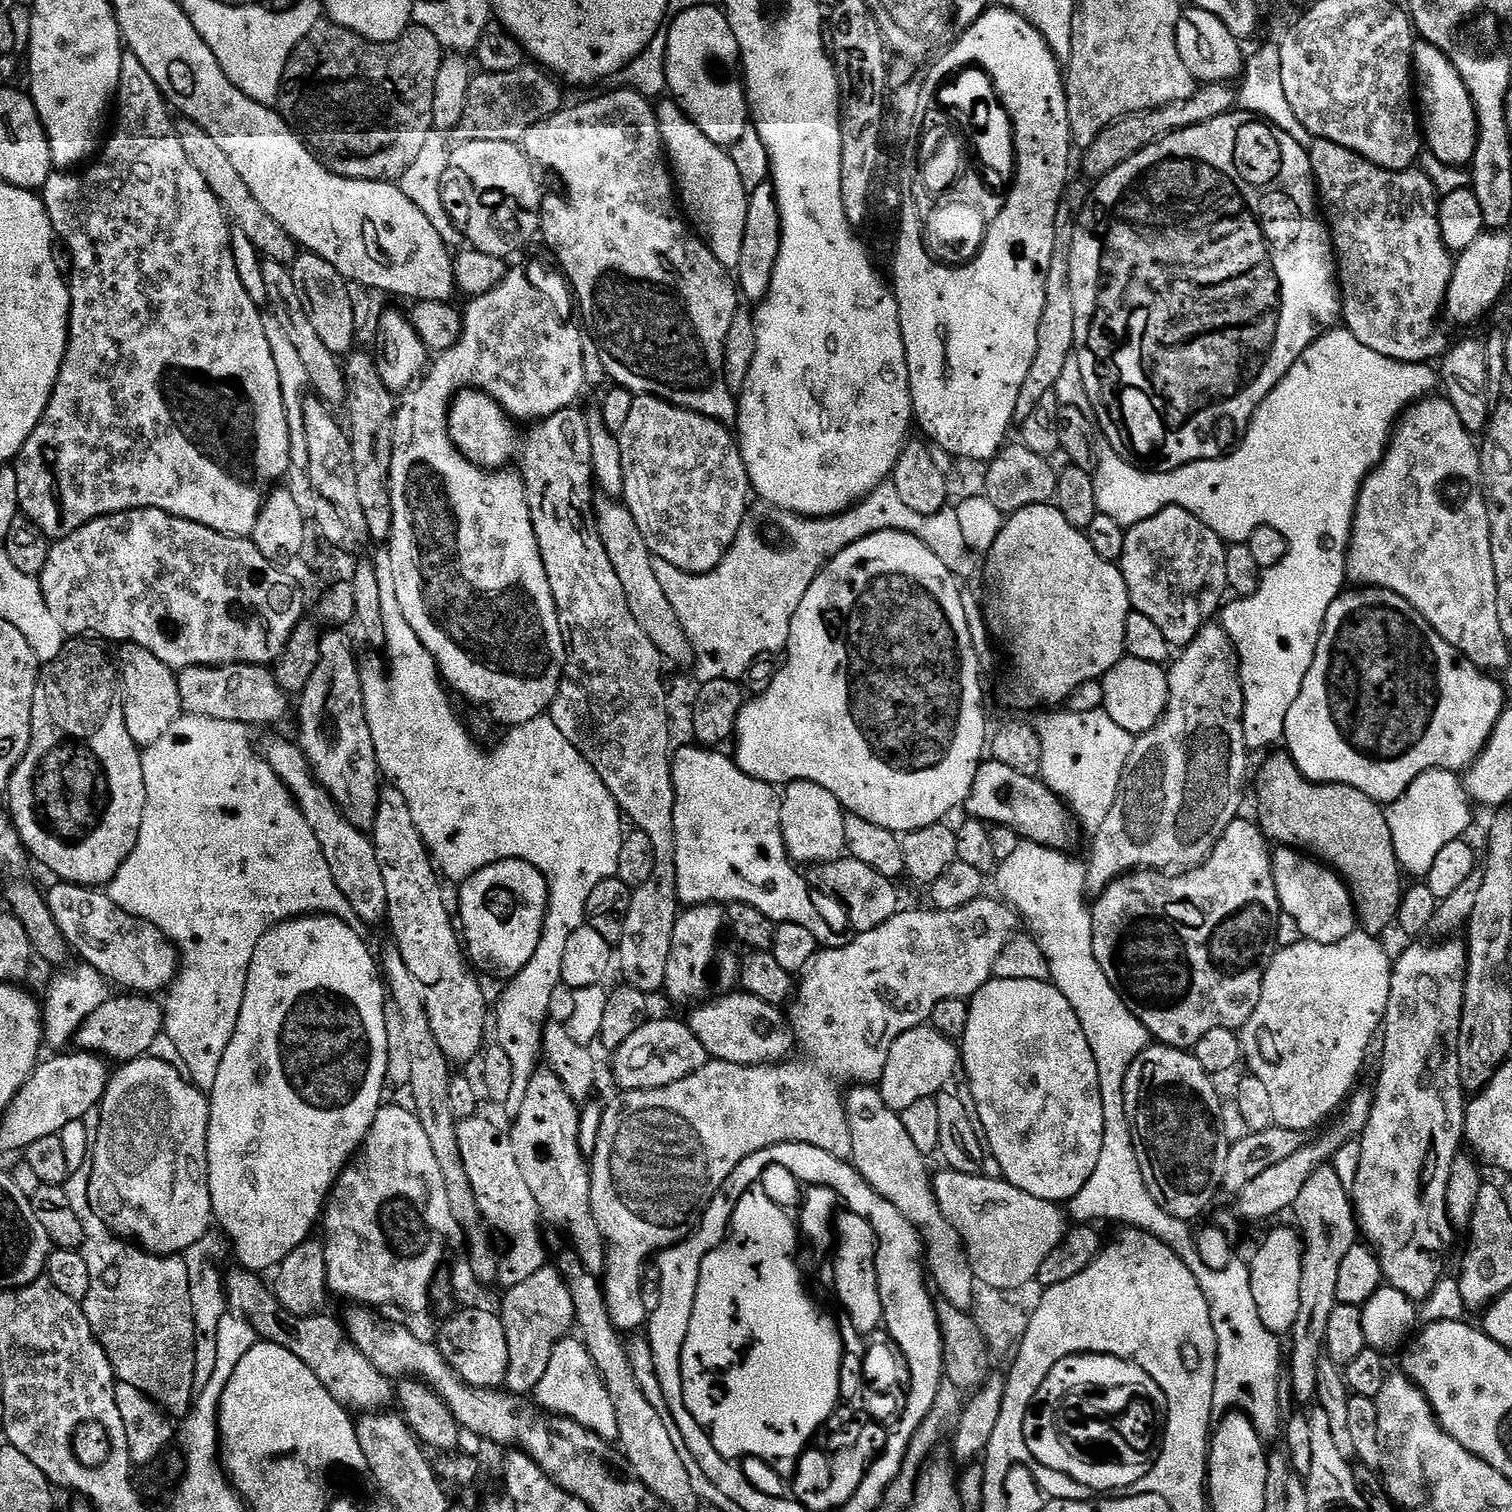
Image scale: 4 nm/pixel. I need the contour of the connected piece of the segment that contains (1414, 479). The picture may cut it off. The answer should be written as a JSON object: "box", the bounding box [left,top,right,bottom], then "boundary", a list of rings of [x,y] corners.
{"box":[1348,398,1510,670],"boundary":[[[1425,398],[1415,401],[1411,406],[1404,409],[1399,420],[1396,421],[1396,427],[1392,433],[1392,439],[1388,442],[1388,448],[1384,452],[1384,456],[1380,460],[1379,466],[1374,468],[1372,472],[1364,479],[1364,484],[1360,488],[1358,494],[1358,502],[1356,503],[1356,513],[1352,519],[1352,537],[1348,543],[1348,575],[1349,581],[1353,580],[1353,585],[1367,586],[1369,588],[1385,588],[1390,590],[1394,594],[1398,594],[1402,598],[1406,598],[1406,602],[1410,602],[1412,612],[1417,617],[1423,619],[1425,624],[1434,629],[1434,631],[1442,638],[1446,638],[1446,642],[1450,642],[1450,646],[1454,646],[1460,651],[1460,655],[1464,656],[1472,664],[1475,664],[1477,668],[1481,670],[1492,670],[1488,668],[1496,668],[1496,670],[1502,670],[1510,662],[1510,656],[1508,656],[1508,648],[1510,648],[1510,641],[1502,634],[1502,626],[1498,622],[1498,590],[1496,589],[1496,575],[1494,574],[1494,558],[1492,557],[1492,547],[1490,546],[1490,518],[1488,517],[1488,511],[1486,510],[1486,502],[1484,501],[1484,490],[1480,482],[1480,450],[1475,440],[1473,433],[1466,430],[1466,426],[1462,426],[1462,418],[1458,418],[1458,410],[1454,410],[1454,406],[1447,398],[1439,398],[1440,400],[1432,400],[1436,398]]]}

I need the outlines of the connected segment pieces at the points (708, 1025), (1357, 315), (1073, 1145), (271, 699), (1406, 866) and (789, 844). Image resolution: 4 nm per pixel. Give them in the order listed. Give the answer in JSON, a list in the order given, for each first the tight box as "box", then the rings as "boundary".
[{"box":[686,990,796,1066],"boundary":[[[733,990],[723,996],[709,998],[697,1003],[691,1009],[692,1017],[686,1023],[694,1030],[698,1042],[706,1046],[709,1057],[722,1062],[730,1062],[738,1066],[754,1066],[755,1064],[774,1064],[783,1062],[793,1055],[796,1048],[796,1037],[792,1034],[792,1026],[787,1015],[784,1016],[779,1007],[770,1002],[762,1002],[762,998],[754,998],[743,990]]]},{"box":[1308,139,1453,364],"boundary":[[[1313,139],[1308,149],[1312,178],[1316,181],[1322,216],[1332,234],[1336,249],[1338,287],[1342,297],[1342,324],[1362,346],[1403,364],[1415,364],[1418,358],[1436,362],[1443,357],[1446,344],[1428,340],[1436,328],[1436,319],[1446,308],[1453,253],[1448,251],[1440,229],[1440,200],[1428,204],[1429,216],[1404,216],[1404,172],[1379,168],[1364,156],[1346,150],[1329,140]]]},{"box":[962,978,1104,1202],"boundary":[[[1030,978],[990,979],[970,997],[968,1006],[970,1023],[966,1025],[966,1034],[962,1041],[962,1072],[968,1075],[968,1088],[972,1091],[971,1107],[975,1119],[982,1129],[983,1139],[990,1142],[990,1150],[994,1158],[1007,1174],[1006,1179],[1018,1190],[1026,1190],[1026,1194],[1034,1194],[1039,1200],[1070,1202],[1090,1182],[1090,1174],[1098,1166],[1098,1158],[1102,1154],[1102,1138],[1104,1137],[1104,1115],[1102,1114],[1102,1090],[1098,1082],[1098,1062],[1094,1062],[1094,1050],[1090,1050],[1090,1042],[1086,1042],[1086,1034],[1082,1030],[1082,1022],[1078,1022],[1078,1014],[1074,1014],[1074,1006],[1066,1002],[1056,985],[1043,980],[1030,982]]]},{"box":[176,664,289,724],"boundary":[[[222,664],[218,668],[185,668],[176,677],[181,709],[190,716],[218,718],[226,722],[276,724],[288,712],[289,693],[280,689],[275,675],[263,664]]]},{"box":[1386,768,1472,878],"boundary":[[[1432,768],[1419,776],[1400,800],[1387,805],[1386,815],[1390,826],[1390,838],[1394,842],[1394,854],[1401,869],[1412,878],[1426,878],[1434,858],[1447,844],[1461,839],[1472,824],[1470,797],[1461,777],[1454,772]]]},{"box":[780,780,846,866],"boundary":[[[795,780],[787,785],[780,801],[780,829],[789,857],[800,866],[841,859],[846,852],[845,815],[846,809],[840,805],[838,798],[834,798],[834,794],[830,794],[830,790],[826,790],[826,786],[818,786],[809,780]]]}]

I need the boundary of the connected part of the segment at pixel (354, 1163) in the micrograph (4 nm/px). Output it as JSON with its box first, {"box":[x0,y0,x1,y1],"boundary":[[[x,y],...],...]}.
{"box":[322,1103,462,1312],"boundary":[[[385,1103],[378,1110],[370,1130],[366,1134],[364,1143],[353,1155],[349,1165],[340,1173],[332,1191],[328,1193],[326,1207],[322,1213],[322,1228],[324,1224],[324,1236],[322,1243],[326,1254],[326,1274],[328,1275],[328,1291],[333,1297],[341,1296],[344,1300],[352,1300],[356,1306],[377,1306],[376,1304],[389,1304],[392,1308],[401,1308],[404,1312],[424,1312],[428,1308],[428,1296],[430,1300],[430,1281],[437,1275],[440,1263],[448,1252],[448,1243],[457,1235],[461,1235],[462,1229],[454,1218],[454,1210],[450,1202],[450,1194],[446,1194],[446,1178],[442,1178],[442,1166],[438,1166],[438,1158],[434,1158],[434,1150],[430,1146],[430,1138],[426,1130],[422,1130],[422,1122],[418,1122],[416,1113],[411,1107],[400,1104]]]}

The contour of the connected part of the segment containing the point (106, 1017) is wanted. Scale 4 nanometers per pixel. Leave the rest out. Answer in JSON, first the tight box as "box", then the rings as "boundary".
{"box":[74,994,165,1065],"boundary":[[[116,994],[120,996],[112,996],[109,1000],[104,1000],[92,1013],[85,1015],[80,1022],[80,1029],[77,1030],[74,1044],[79,1051],[91,1052],[93,1056],[99,1056],[105,1061],[113,1062],[117,1065],[129,1064],[131,1060],[140,1060],[143,1056],[149,1055],[153,1051],[152,1048],[156,1044],[156,1039],[161,1039],[162,1033],[165,1031],[164,1026],[164,1008],[159,999],[153,998],[148,994]]]}

